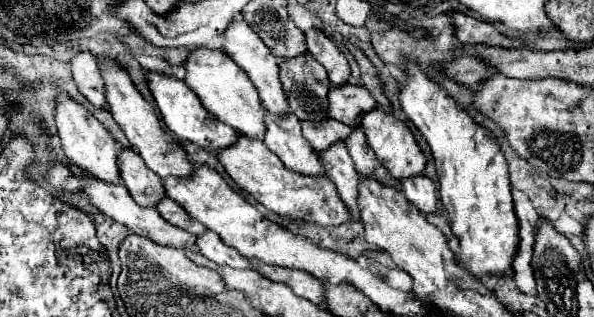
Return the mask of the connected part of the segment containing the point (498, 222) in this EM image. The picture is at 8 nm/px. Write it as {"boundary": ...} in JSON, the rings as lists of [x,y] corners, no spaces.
{"boundary":[[[409,63],[407,69],[407,85],[399,93],[401,107],[409,121],[419,129],[419,133],[425,137],[425,141],[431,147],[437,175],[439,175],[439,197],[441,203],[449,215],[453,235],[459,239],[459,251],[457,251],[457,263],[467,269],[475,277],[485,275],[505,275],[513,267],[513,259],[519,251],[519,221],[515,215],[513,199],[511,199],[511,187],[509,187],[509,175],[507,175],[507,161],[499,149],[499,143],[495,135],[483,127],[479,127],[467,111],[463,111],[447,93],[443,87],[427,79],[427,75],[413,63]]]}

